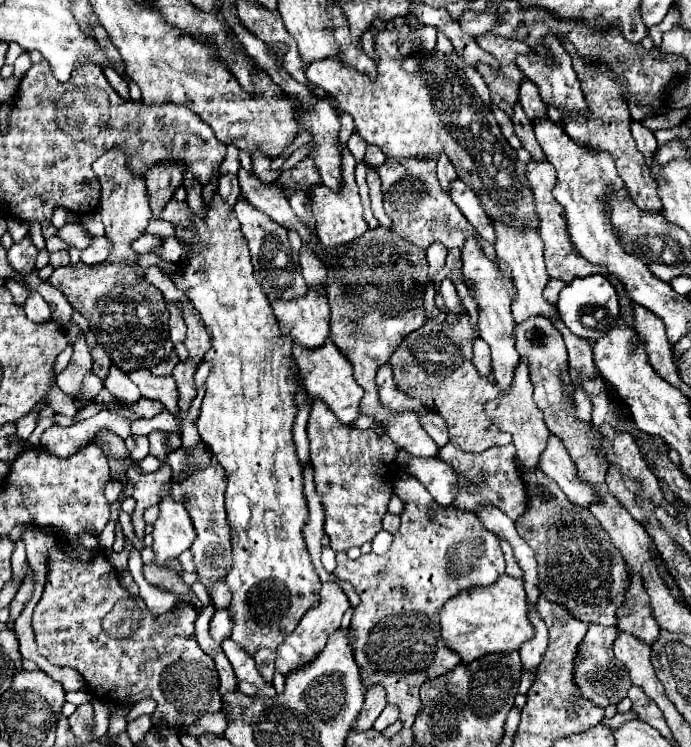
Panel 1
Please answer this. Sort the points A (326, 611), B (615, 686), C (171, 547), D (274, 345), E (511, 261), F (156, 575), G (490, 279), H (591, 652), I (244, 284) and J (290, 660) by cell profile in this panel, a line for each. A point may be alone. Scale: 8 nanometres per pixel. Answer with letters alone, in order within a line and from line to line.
A J
B H
C
D I
E
F
G

